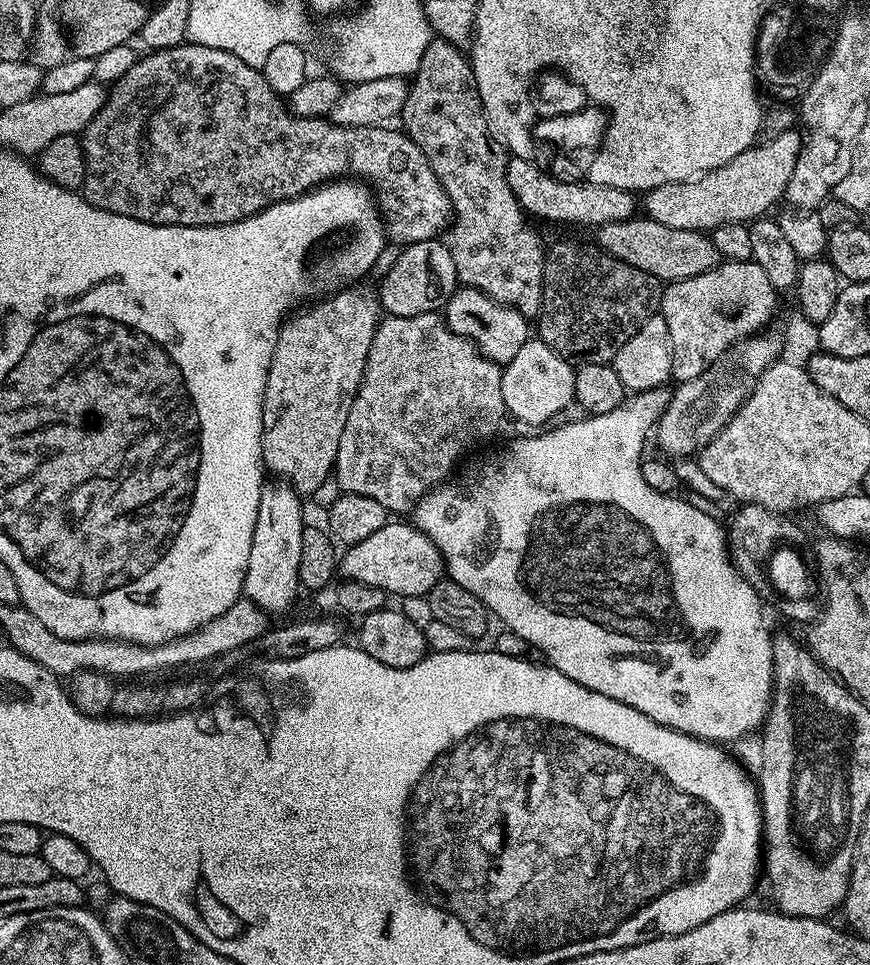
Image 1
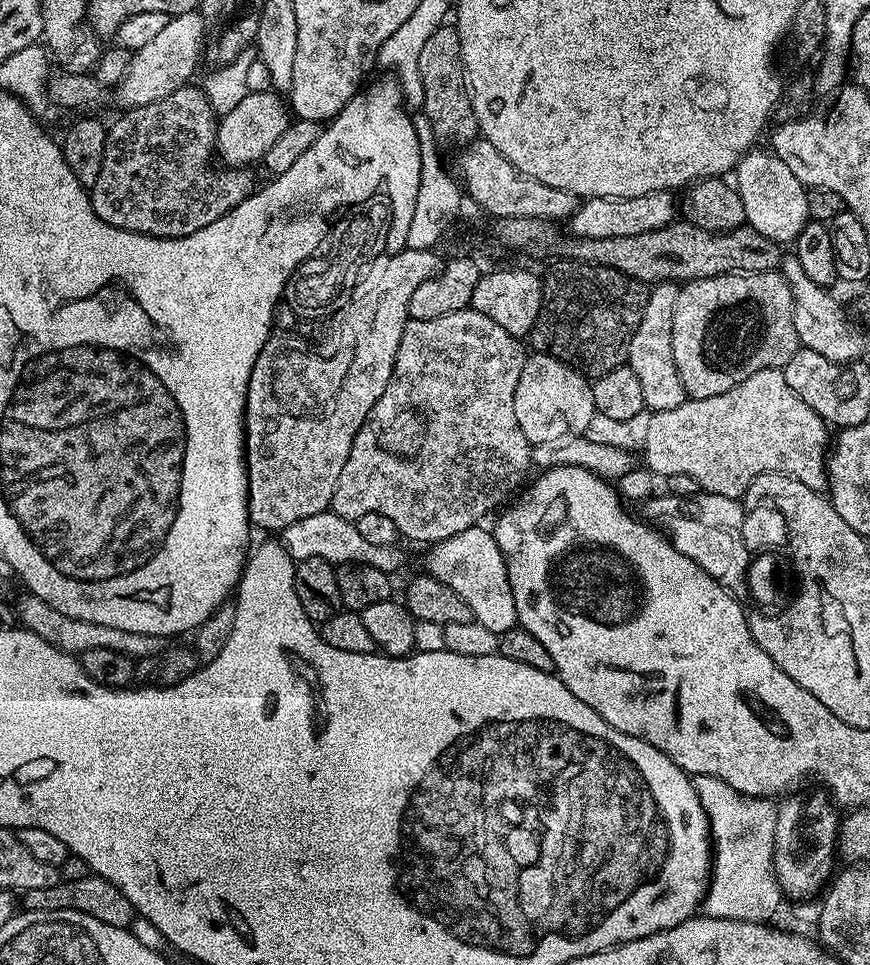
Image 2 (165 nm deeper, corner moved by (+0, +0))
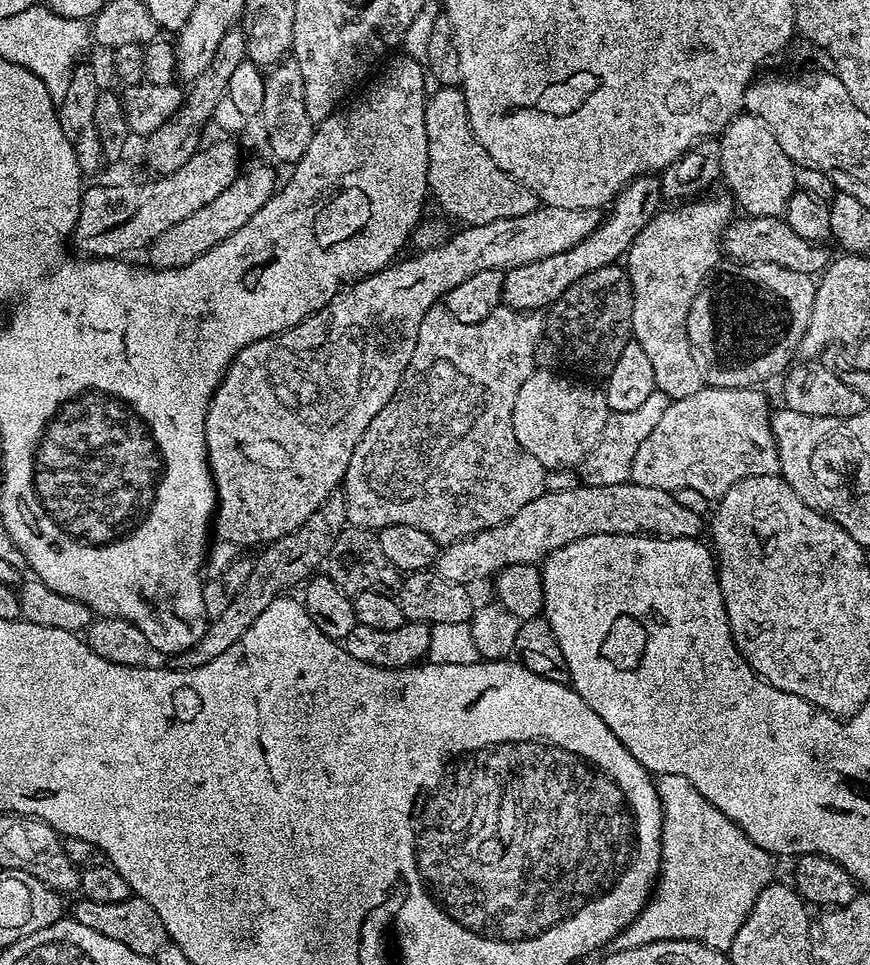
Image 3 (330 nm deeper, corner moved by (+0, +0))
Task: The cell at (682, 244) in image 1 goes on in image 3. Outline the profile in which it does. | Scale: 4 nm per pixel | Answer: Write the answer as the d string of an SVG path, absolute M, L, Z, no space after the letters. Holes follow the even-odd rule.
M747 214L733 219L724 231L722 252L736 264L769 264L770 266L786 266L786 270L794 270L797 274L815 277L823 273L830 263L830 255L823 243L815 244L801 238L790 230L790 226L778 216L749 216Z

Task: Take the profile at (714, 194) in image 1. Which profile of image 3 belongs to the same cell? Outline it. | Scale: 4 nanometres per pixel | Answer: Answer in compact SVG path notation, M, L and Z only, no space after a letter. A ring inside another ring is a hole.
M537 206L530 214L522 214L522 218L461 227L461 232L436 247L417 251L417 256L409 260L397 259L381 272L345 287L302 323L242 349L216 387L204 423L208 470L216 485L215 535L239 546L267 546L298 530L343 485L354 446L358 446L378 410L394 398L402 374L410 366L414 342L418 342L418 326L422 326L428 311L437 307L454 286L474 278L482 270L526 266L578 246L578 242L599 228L601 219L598 208L566 210Z

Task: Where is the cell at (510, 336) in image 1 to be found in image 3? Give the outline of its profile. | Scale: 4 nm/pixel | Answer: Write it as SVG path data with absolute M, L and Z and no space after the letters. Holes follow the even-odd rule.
M659 175L635 176L612 201L612 213L609 216L607 213L601 219L599 228L578 242L578 246L562 250L562 254L550 254L550 258L542 258L526 266L507 269L504 272L503 303L520 312L540 312L551 308L555 300L562 298L562 294L566 294L568 287L578 278L586 278L586 274L602 270L602 266L617 263L627 253L634 238L638 238L638 234L647 226L649 219L656 215L661 204Z

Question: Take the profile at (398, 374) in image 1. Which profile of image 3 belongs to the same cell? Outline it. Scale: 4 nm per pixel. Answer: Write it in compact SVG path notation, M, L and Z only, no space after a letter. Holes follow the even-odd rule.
M442 306L431 308L426 318L422 318L422 326L418 326L418 342L414 342L414 355L410 358L410 366L406 366L406 374L402 374L402 382L394 398L390 398L390 402L386 402L386 406L378 410L374 422L366 426L366 434L362 434L358 446L354 446L354 454L350 454L350 466L346 466L342 485L347 523L354 528L369 530L379 530L386 526L415 526L417 530L430 534L430 538L434 538L437 545L447 546L487 528L505 524L510 518L514 518L514 514L518 514L518 510L522 510L522 506L526 506L526 502L534 502L534 498L542 495L546 490L546 471L542 463L538 462L534 455L528 454L515 437L514 404L522 384L536 368L536 347L543 337L544 316L540 312L520 312L517 308L501 306L486 318L482 318L482 322L467 324L458 322L458 318L454 318L450 310Z

